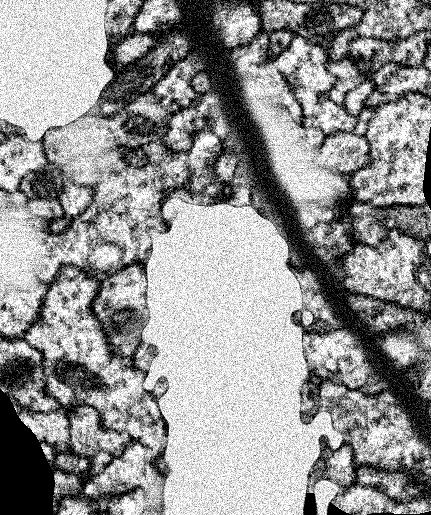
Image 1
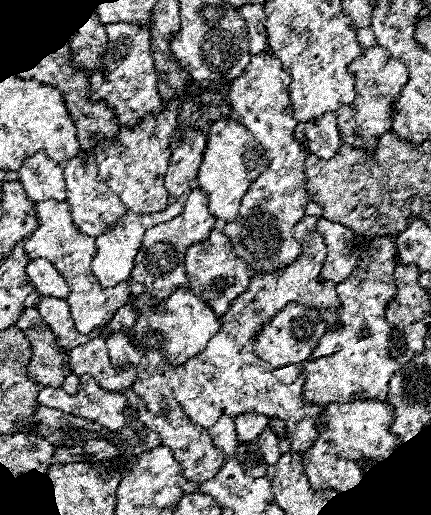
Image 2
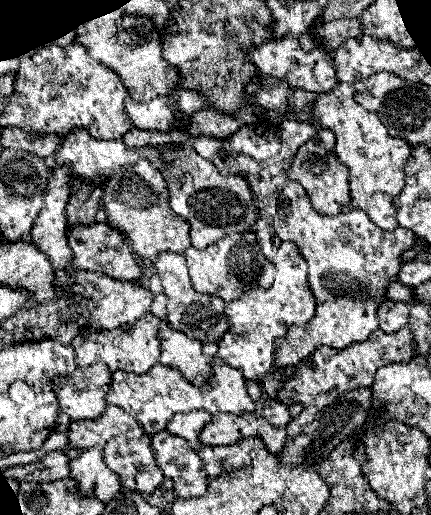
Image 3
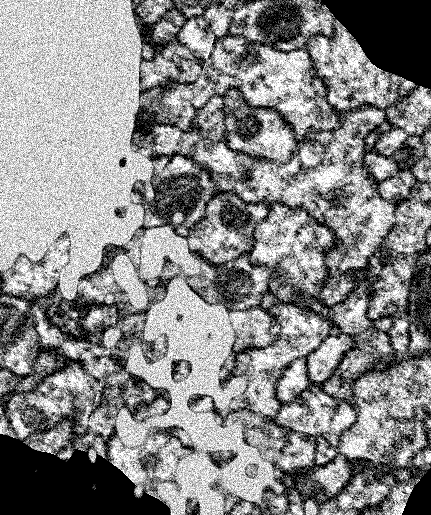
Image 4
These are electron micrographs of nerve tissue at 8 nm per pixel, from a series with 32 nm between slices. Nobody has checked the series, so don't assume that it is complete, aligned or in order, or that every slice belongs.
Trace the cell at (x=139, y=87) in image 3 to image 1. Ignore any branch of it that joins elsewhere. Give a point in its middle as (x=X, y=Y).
(x=322, y=471)

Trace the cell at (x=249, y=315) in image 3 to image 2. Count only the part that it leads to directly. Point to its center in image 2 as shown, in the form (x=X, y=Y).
(x=180, y=327)

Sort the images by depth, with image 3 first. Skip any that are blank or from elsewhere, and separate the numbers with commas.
3, 4, 2, 1

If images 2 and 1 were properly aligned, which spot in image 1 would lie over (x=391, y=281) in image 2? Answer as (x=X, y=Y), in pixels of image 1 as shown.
(x=120, y=426)

